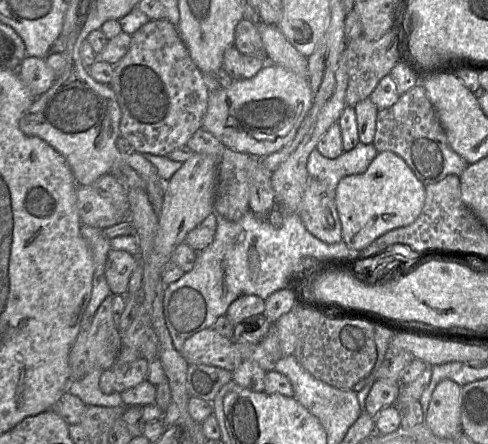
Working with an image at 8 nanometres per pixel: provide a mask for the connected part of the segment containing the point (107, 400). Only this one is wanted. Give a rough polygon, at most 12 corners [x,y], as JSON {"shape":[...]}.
{"shape":[[94,370],[69,382],[66,391],[87,406],[116,407],[121,394],[99,387],[104,370]]}

